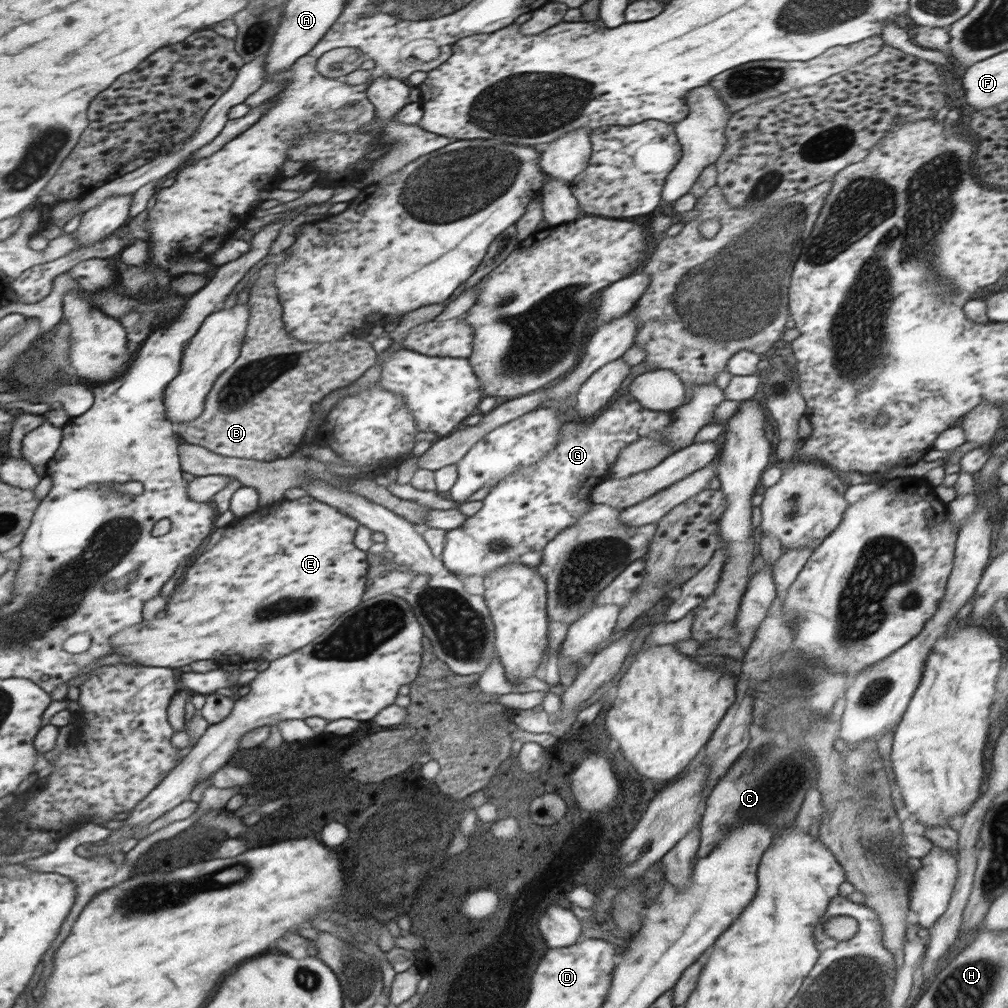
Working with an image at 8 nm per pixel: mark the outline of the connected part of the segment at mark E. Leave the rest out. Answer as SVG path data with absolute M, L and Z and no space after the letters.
M303 497L292 501L283 500L278 504L260 506L260 510L256 511L256 518L250 524L248 524L248 518L244 517L234 521L226 528L222 539L214 545L212 550L208 550L208 552L204 552L199 558L196 558L194 564L189 565L188 572L184 572L182 586L176 588L176 592L172 594L172 598L170 598L170 602L168 602L164 614L162 614L164 618L160 618L168 624L168 640L166 640L166 644L162 644L162 650L150 650L148 666L180 668L198 660L216 660L216 650L218 650L218 662L222 664L235 664L256 660L256 658L272 661L300 650L307 645L309 646L317 636L326 632L339 616L353 610L362 603L362 595L369 586L369 579L366 577L368 576L369 564L367 563L367 552L356 548L353 543L356 530L360 526L360 523L354 518L350 518L347 514L340 512L329 504L315 501L311 497Z

